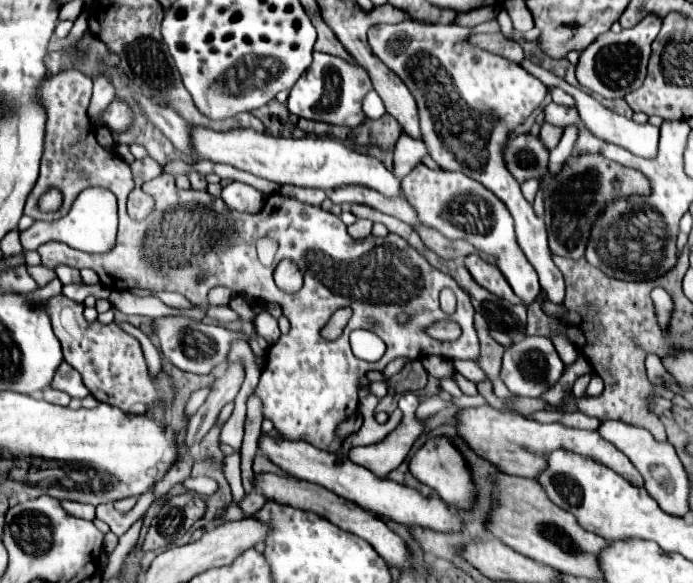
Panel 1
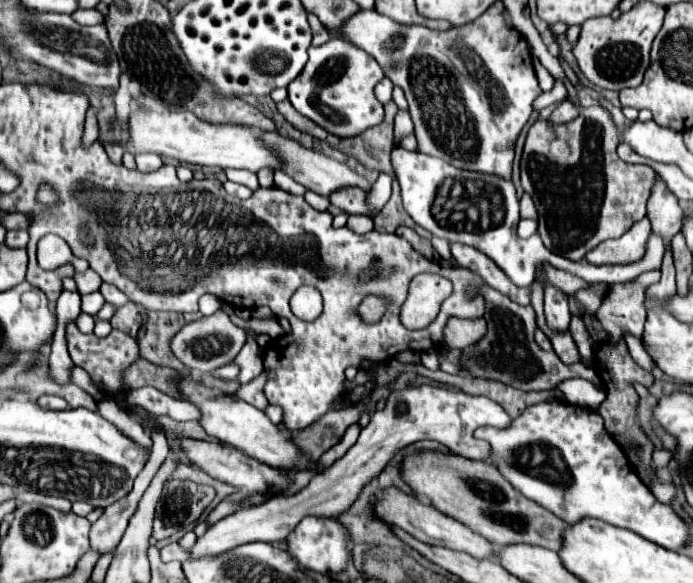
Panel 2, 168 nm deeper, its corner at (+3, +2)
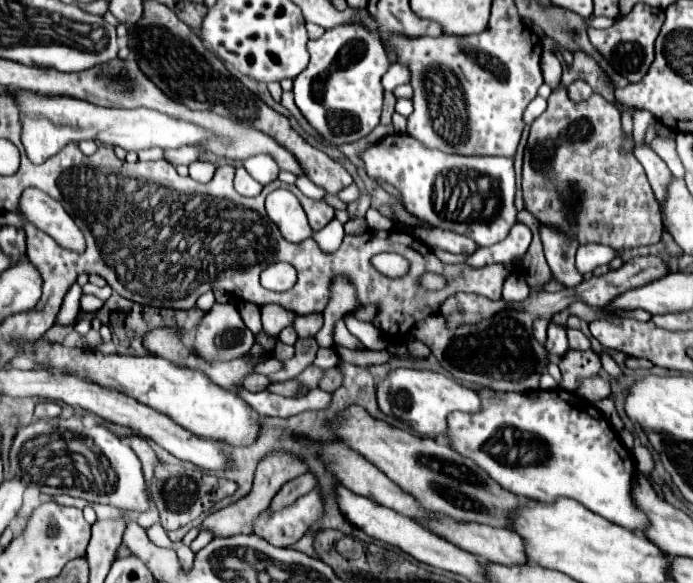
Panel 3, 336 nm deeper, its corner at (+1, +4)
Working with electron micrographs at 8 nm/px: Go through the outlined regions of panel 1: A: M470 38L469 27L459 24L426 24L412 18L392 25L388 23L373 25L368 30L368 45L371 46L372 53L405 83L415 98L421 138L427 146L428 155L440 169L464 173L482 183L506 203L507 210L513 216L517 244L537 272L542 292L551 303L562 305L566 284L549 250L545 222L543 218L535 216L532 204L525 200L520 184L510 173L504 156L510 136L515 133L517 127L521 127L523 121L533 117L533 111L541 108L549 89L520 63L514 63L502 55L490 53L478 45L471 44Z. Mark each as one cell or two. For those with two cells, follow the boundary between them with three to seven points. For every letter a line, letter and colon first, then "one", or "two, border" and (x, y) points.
A: one

